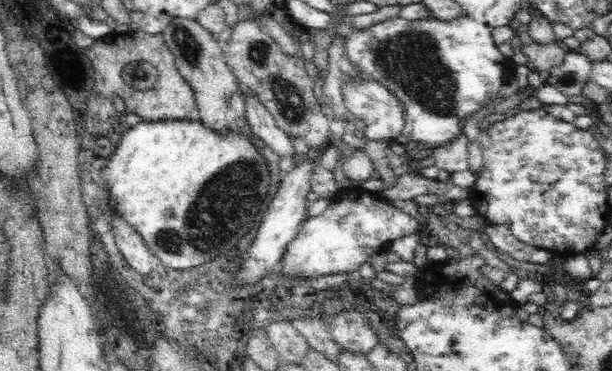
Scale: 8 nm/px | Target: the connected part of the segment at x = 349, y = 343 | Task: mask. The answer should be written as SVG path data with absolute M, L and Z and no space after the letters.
M340 311L338 315L328 317L326 323L340 350L347 349L352 353L366 355L379 343L361 311Z

